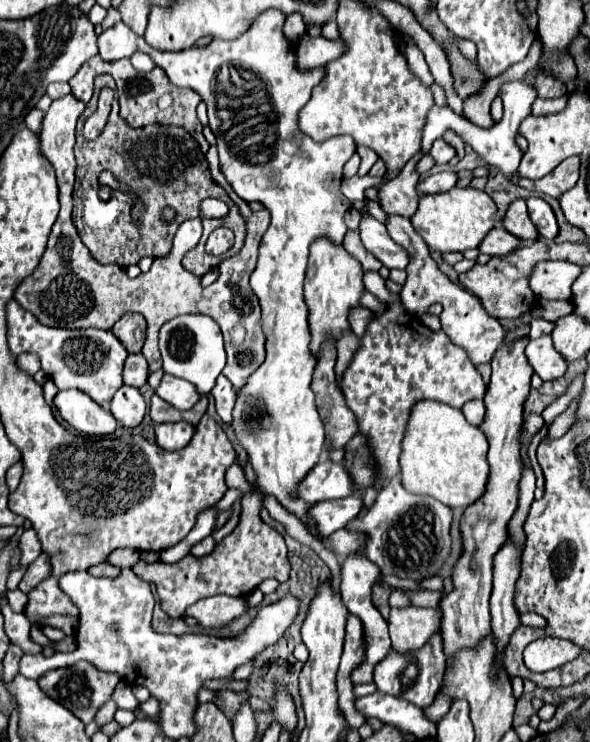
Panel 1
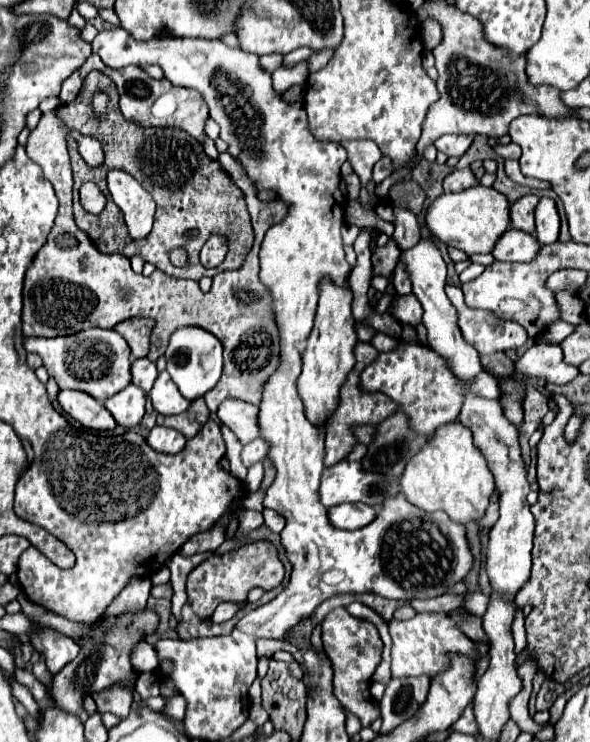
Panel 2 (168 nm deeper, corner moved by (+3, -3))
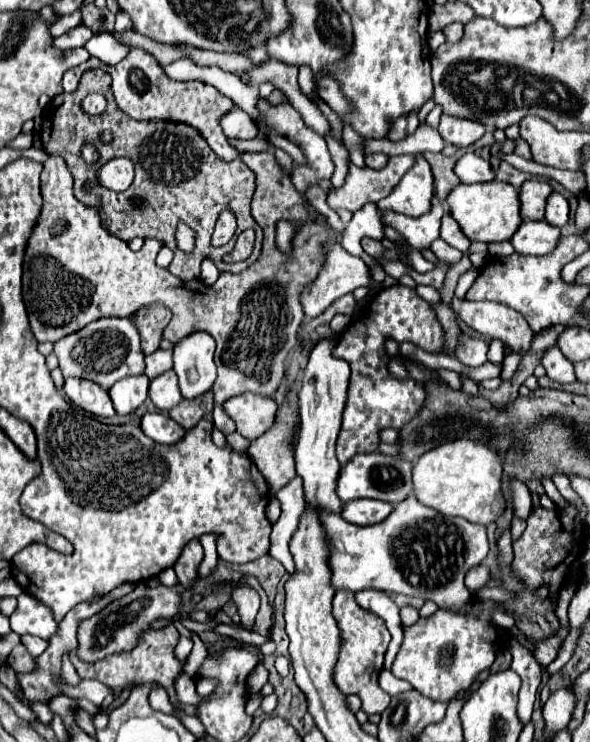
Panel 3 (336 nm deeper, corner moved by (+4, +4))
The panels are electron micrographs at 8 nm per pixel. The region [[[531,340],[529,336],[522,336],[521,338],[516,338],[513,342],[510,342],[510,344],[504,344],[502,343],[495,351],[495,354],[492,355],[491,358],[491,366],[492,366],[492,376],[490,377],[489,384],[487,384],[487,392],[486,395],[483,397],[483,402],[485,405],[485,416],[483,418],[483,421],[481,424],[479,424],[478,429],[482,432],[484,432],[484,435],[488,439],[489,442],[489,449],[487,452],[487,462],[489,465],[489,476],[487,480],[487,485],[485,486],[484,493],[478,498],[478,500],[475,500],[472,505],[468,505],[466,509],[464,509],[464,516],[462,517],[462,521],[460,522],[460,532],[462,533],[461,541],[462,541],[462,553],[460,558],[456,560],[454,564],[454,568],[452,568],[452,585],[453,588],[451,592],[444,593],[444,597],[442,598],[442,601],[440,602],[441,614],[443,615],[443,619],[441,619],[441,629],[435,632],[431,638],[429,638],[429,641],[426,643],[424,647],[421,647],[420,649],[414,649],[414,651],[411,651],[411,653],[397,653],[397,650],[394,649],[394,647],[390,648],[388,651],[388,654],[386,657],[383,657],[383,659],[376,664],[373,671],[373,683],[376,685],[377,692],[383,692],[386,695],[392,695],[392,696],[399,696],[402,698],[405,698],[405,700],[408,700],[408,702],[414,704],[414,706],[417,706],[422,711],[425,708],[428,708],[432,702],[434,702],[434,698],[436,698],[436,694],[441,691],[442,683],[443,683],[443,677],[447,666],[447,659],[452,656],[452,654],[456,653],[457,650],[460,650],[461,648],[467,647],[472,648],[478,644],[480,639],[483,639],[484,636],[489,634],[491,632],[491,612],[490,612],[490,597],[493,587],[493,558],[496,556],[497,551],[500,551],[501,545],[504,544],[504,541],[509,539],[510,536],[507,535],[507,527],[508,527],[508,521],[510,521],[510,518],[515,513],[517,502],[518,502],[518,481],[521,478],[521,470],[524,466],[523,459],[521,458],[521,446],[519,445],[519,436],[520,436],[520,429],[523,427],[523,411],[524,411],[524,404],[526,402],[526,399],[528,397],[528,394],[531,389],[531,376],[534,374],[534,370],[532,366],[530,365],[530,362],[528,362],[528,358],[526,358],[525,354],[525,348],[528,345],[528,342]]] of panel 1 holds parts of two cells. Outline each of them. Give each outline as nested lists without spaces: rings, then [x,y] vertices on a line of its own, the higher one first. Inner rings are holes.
[[[529,336],[516,338],[510,344],[502,343],[495,351],[491,358],[492,376],[487,384],[487,392],[483,397],[485,405],[485,416],[478,429],[484,432],[488,439],[489,449],[487,452],[487,462],[489,465],[489,476],[484,493],[475,500],[472,505],[464,509],[464,516],[460,522],[460,532],[462,533],[462,553],[456,560],[452,568],[452,585],[451,592],[444,593],[440,602],[441,614],[441,632],[444,641],[444,654],[446,660],[456,653],[457,650],[467,647],[472,648],[478,644],[480,639],[491,632],[491,612],[490,597],[493,587],[493,558],[497,551],[500,551],[504,541],[509,539],[507,535],[508,521],[515,513],[518,502],[518,481],[521,478],[521,470],[524,466],[521,458],[521,446],[519,445],[520,429],[523,427],[524,404],[531,389],[531,376],[534,370],[526,358],[525,348],[531,340]]]
[[[439,629],[429,638],[424,647],[414,649],[411,653],[397,653],[394,647],[390,648],[387,656],[374,667],[373,683],[376,685],[377,692],[405,698],[423,711],[434,702],[436,694],[441,691],[446,666],[444,641]]]

